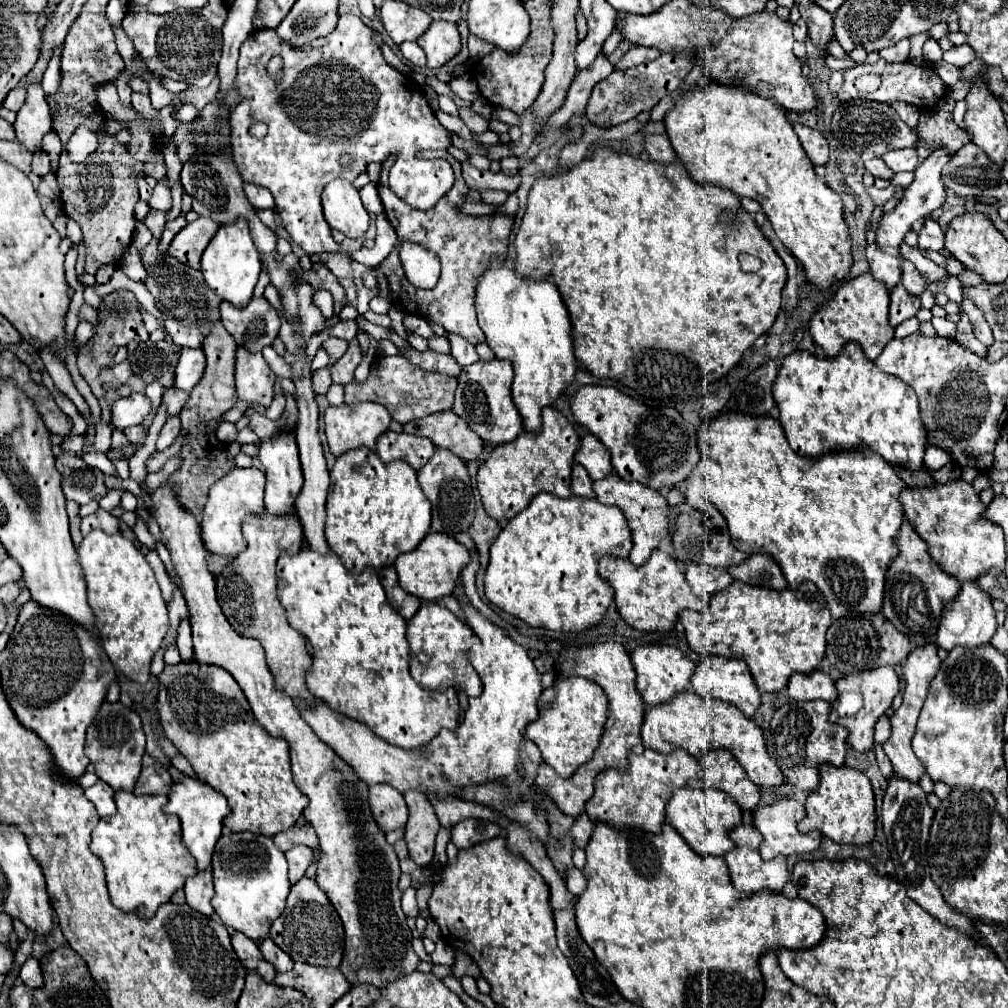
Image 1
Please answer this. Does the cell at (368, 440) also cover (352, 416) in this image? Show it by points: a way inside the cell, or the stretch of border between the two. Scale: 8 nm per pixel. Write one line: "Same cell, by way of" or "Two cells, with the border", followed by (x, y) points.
Same cell, by way of (369, 424)

